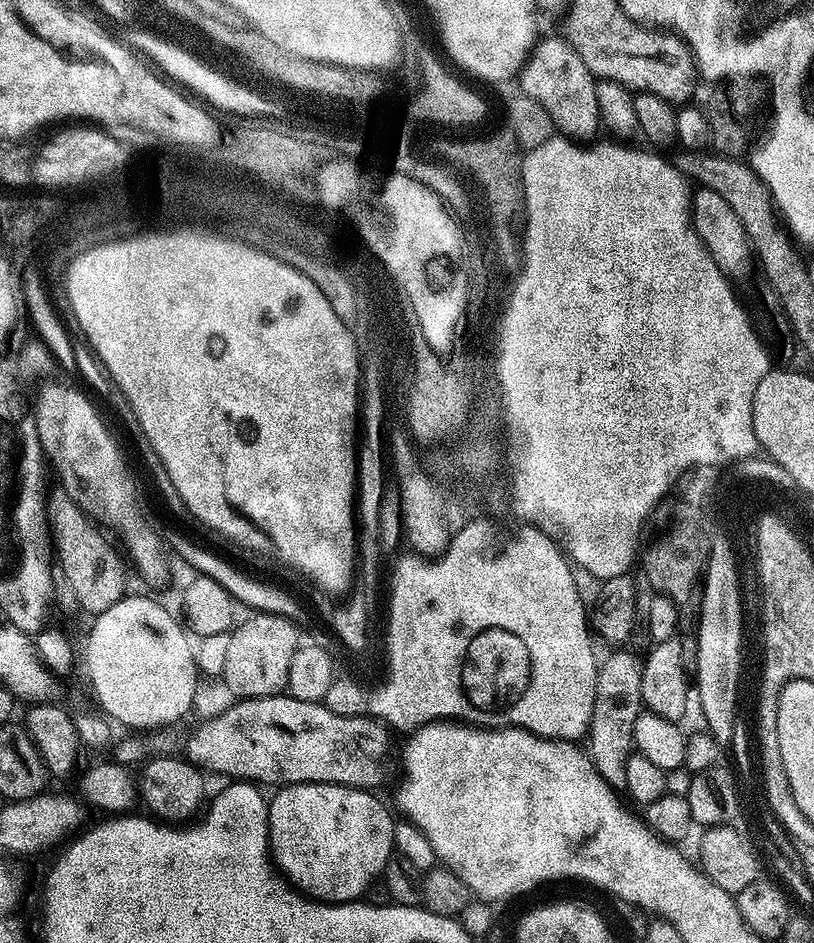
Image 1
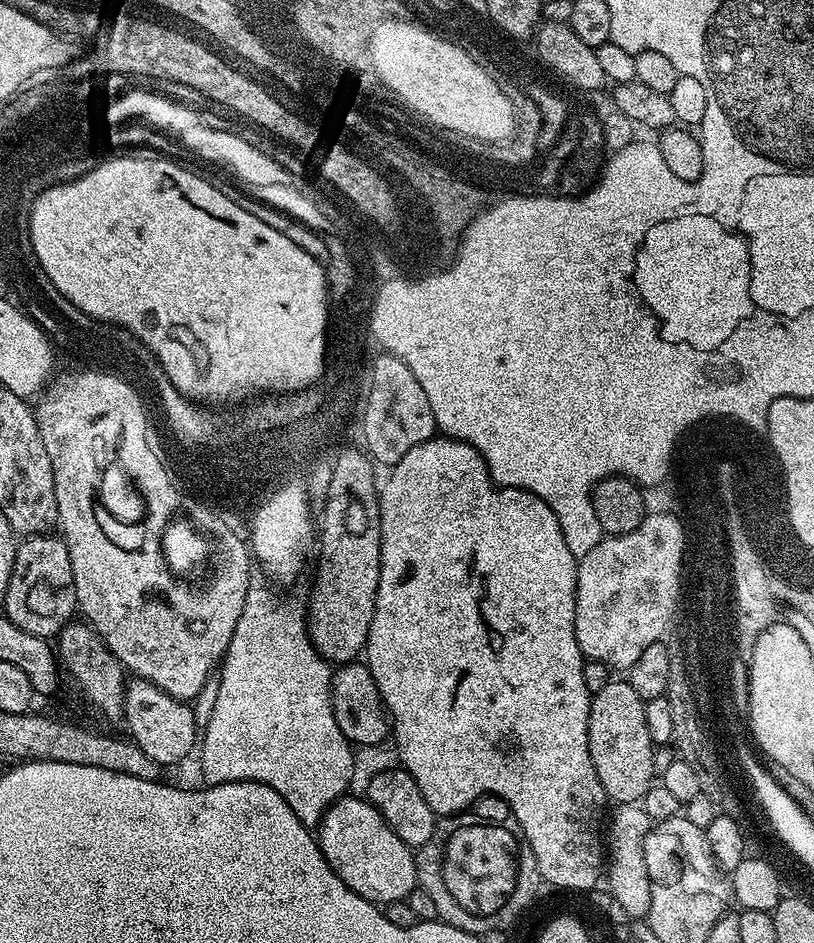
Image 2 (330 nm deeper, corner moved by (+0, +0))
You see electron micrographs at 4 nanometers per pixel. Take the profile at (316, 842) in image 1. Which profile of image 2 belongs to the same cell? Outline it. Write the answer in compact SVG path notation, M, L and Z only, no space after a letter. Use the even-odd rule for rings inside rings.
M345 794L340 799L334 800L320 820L318 825L320 853L326 858L330 870L334 870L334 874L338 874L338 878L342 878L342 882L346 882L350 890L354 890L354 894L366 898L371 904L383 906L395 900L407 900L409 894L418 887L413 849L409 848L406 842L402 842L402 838L398 838L394 830L390 830L386 818L378 814L373 804L368 803L367 799L360 797L359 800L352 795Z

